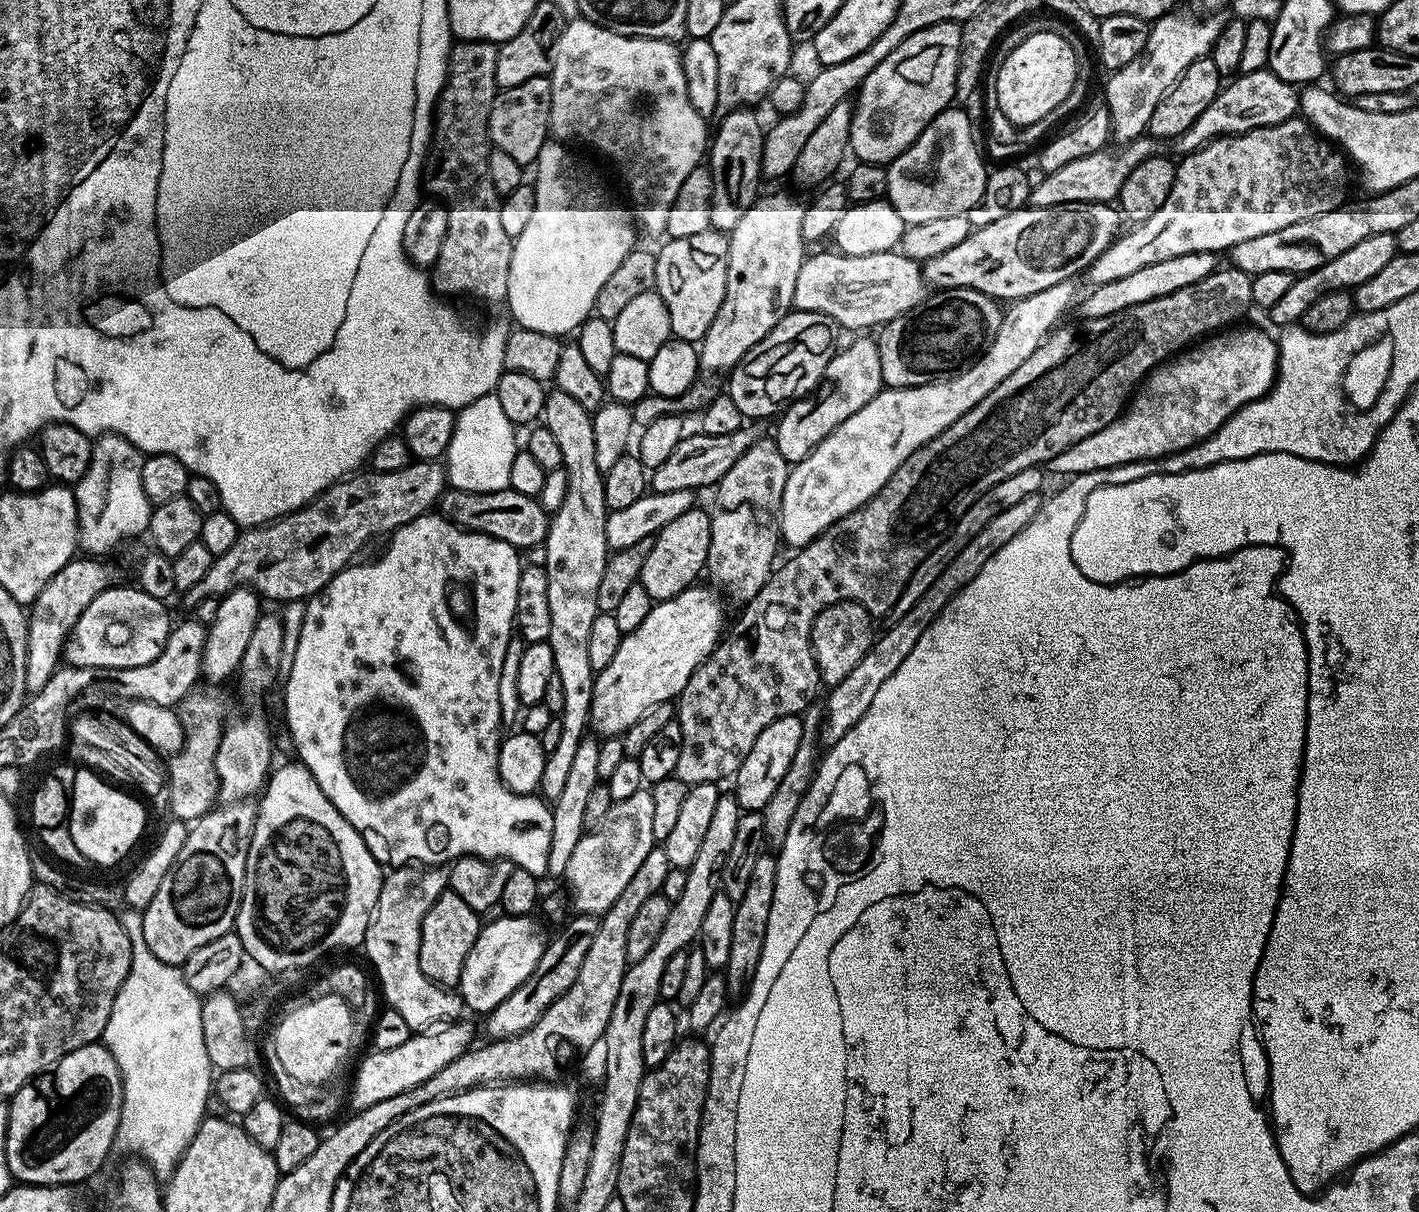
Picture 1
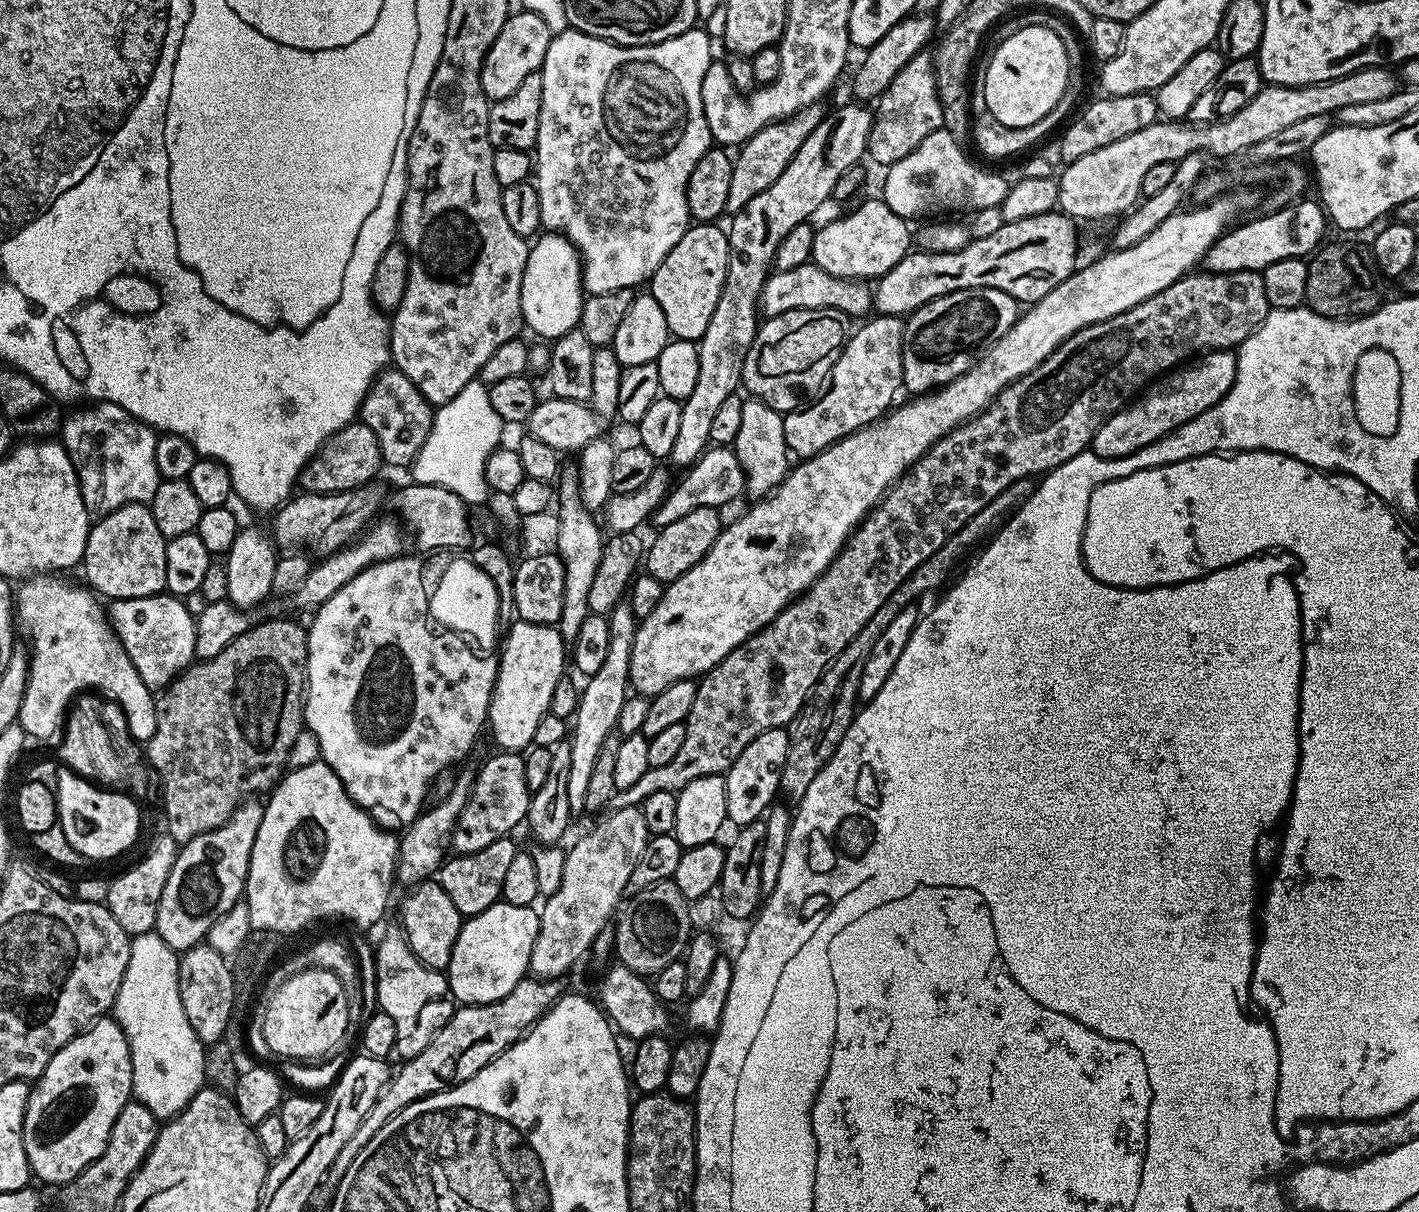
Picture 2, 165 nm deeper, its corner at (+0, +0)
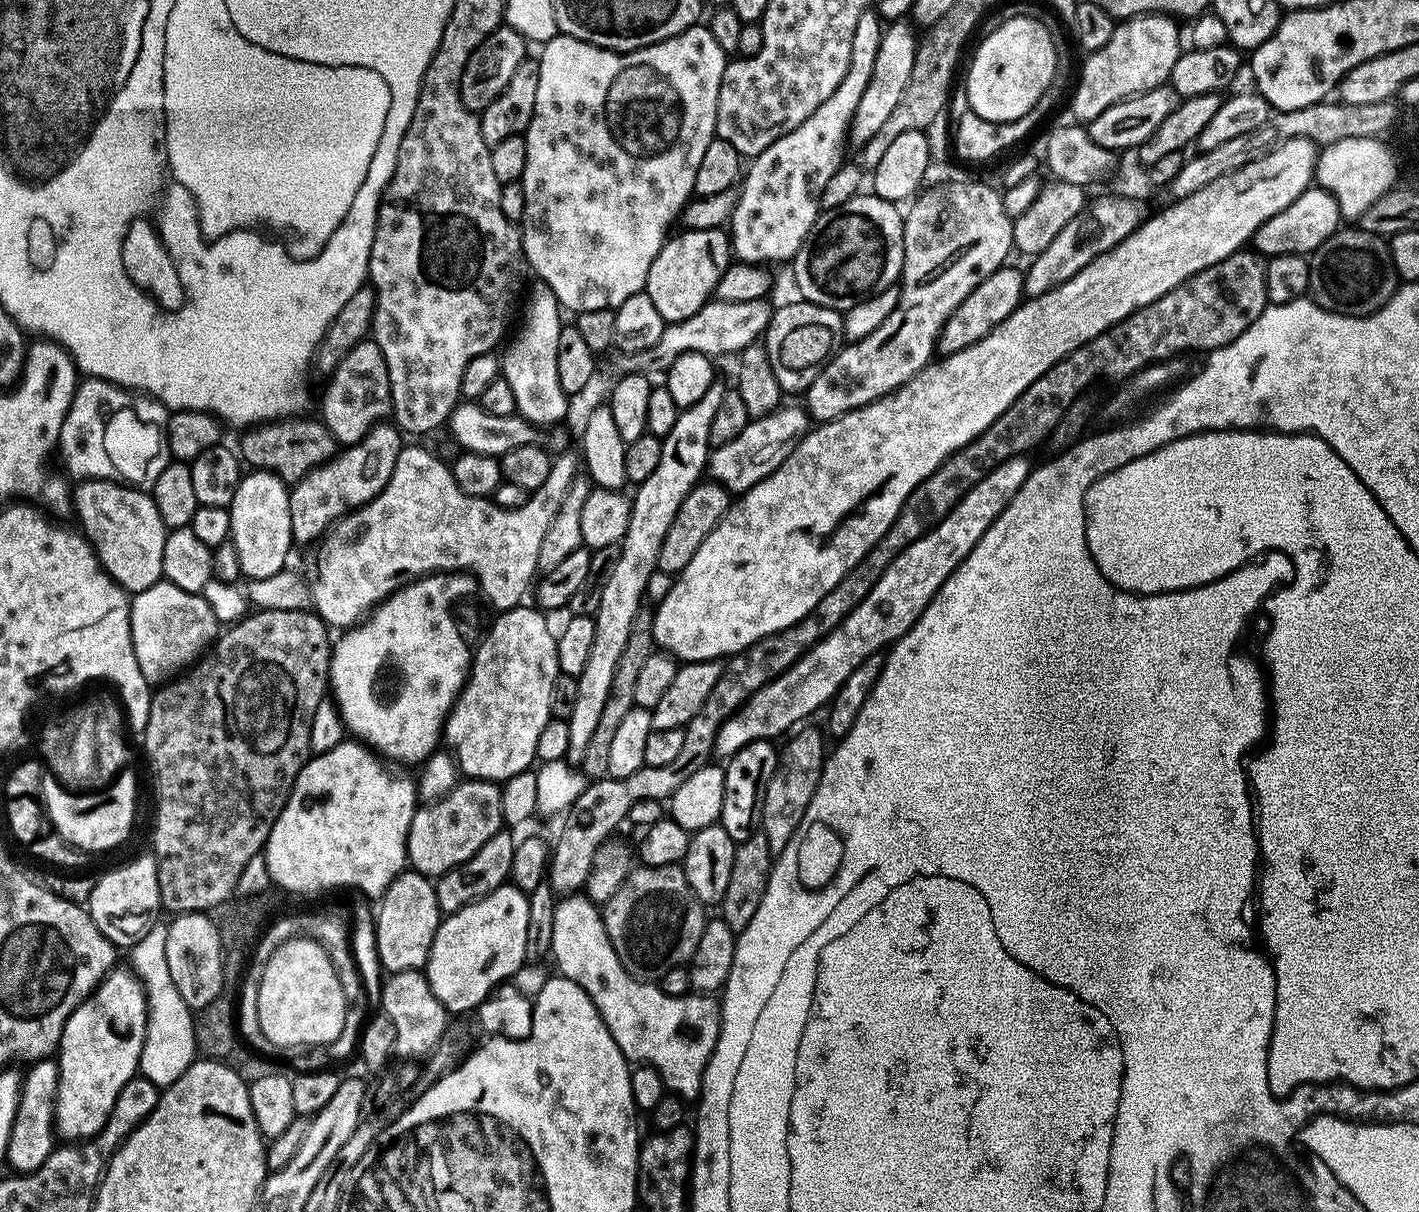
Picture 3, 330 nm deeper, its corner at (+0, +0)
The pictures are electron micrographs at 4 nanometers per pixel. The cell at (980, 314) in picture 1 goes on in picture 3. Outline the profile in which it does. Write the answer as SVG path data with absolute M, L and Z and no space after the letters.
M1001 266L997 272L990 274L967 296L962 303L950 314L950 318L944 324L944 329L940 331L940 337L936 339L936 352L941 357L950 354L958 354L958 350L966 350L966 346L974 346L986 334L990 334L1005 320L1015 308L1019 308L1022 303L1024 293L1024 275L1019 268L1008 268Z

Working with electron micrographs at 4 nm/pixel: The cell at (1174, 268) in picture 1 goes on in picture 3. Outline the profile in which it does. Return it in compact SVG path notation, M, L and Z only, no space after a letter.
M1309 186L1286 210L1274 214L1253 234L1250 244L1255 251L1265 258L1271 258L1278 254L1298 254L1299 256L1310 254L1326 238L1334 235L1337 228L1341 227L1342 217L1338 210L1338 202L1326 189L1319 186Z

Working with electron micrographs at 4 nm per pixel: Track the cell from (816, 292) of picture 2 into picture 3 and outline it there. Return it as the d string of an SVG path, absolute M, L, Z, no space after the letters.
M713 299L704 304L697 314L683 319L680 323L665 325L663 334L654 346L646 350L619 353L616 366L623 375L665 373L673 364L674 358L686 352L706 353L713 358L722 354L738 354L746 346L755 343L768 328L772 319L773 307L767 299L755 299L749 302L722 302Z

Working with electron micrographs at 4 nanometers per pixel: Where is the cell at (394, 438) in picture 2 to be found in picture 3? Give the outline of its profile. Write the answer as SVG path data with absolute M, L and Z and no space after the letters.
M369 338L358 342L358 346L354 346L354 350L350 350L350 354L346 354L346 358L342 358L342 362L332 371L332 375L327 377L326 384L328 389L320 400L318 416L334 434L339 445L358 443L374 425L387 421L391 417L392 395L390 394L390 378L386 370L386 358L382 358L382 350L375 339Z

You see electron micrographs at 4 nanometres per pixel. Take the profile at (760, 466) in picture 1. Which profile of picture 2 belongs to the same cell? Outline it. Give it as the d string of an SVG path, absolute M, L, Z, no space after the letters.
M755 398L745 399L742 406L742 427L734 445L738 462L744 471L744 487L752 498L763 498L779 488L790 471L790 453L786 446L784 416Z

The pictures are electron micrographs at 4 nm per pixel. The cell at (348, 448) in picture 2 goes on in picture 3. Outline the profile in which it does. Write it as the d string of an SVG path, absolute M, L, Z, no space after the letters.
M285 418L269 420L263 424L249 427L240 440L238 456L249 469L272 472L291 486L297 484L311 468L320 468L332 459L338 451L337 440L324 425L323 420L313 418Z

